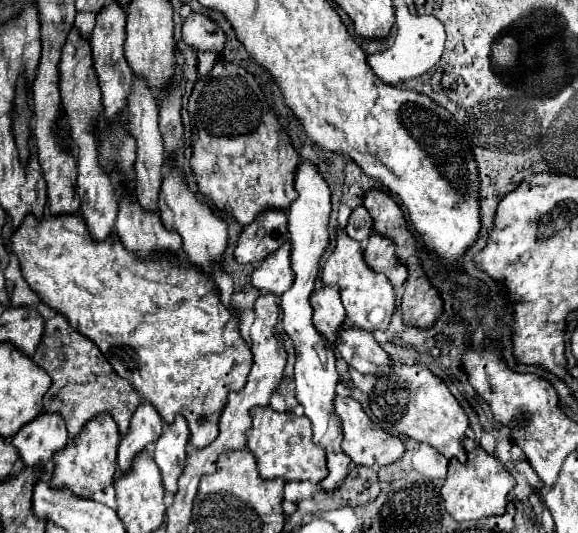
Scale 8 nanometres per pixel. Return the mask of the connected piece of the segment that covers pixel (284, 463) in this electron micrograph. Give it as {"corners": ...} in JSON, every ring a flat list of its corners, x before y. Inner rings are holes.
{"corners":[[270,407,252,409,252,427,246,435,246,447,254,453,262,479,284,479,284,481,310,481,320,483,326,469,326,453,312,443,312,423,308,417,298,417,290,411,278,413]]}

